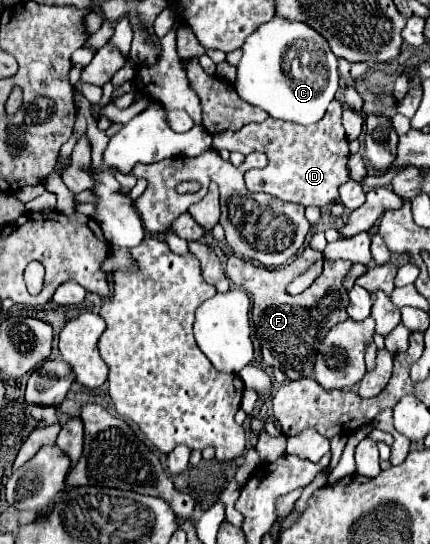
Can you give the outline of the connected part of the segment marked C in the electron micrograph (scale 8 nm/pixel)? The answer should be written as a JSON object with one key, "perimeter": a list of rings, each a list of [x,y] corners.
{"perimeter":[[[275,17],[259,25],[243,43],[243,55],[237,63],[235,91],[249,105],[261,107],[275,119],[295,121],[303,125],[323,119],[327,105],[339,87],[337,57],[327,47],[327,41],[307,23],[289,23]]]}

